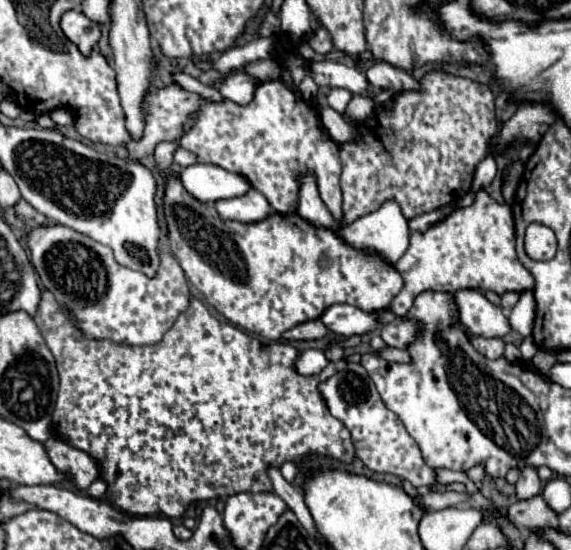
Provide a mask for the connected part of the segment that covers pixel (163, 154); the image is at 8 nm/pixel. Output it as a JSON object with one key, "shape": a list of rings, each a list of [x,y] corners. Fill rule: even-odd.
{"shape":[[[160,142],[156,148],[154,148],[154,160],[158,164],[160,170],[168,170],[168,166],[172,166],[172,156],[174,156],[174,150],[178,148],[178,144],[174,142]]]}

